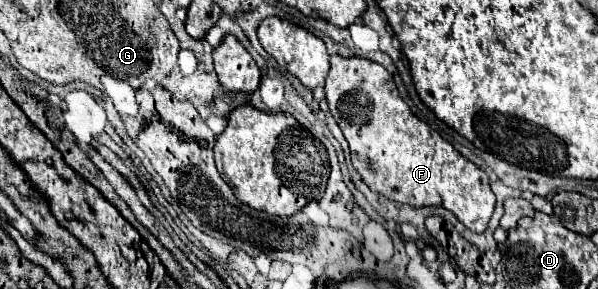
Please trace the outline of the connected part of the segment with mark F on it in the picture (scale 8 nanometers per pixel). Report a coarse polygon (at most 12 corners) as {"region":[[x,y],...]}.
{"region":[[331,57],[325,99],[363,183],[483,233],[485,171],[363,57]]}

